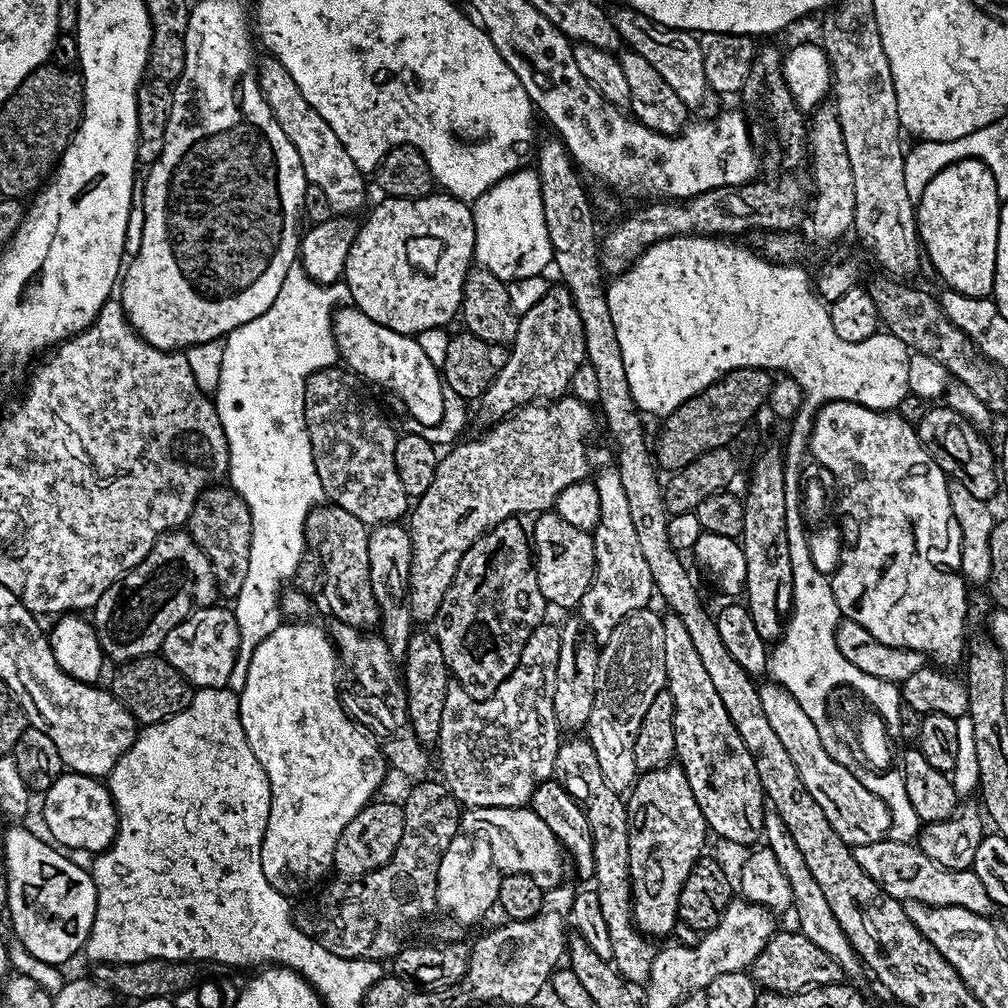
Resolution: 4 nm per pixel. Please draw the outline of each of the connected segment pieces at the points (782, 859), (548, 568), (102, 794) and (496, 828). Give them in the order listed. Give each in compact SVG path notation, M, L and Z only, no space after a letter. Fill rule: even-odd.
M771 810L764 813L763 839L766 841L767 847L771 848L772 853L776 855L776 861L782 866L782 872L786 874L786 878L790 882L792 908L794 913L796 912L797 922L800 923L797 924L799 932L806 938L810 938L810 942L814 942L814 946L826 950L826 954L830 954L830 958L834 958L834 962L838 962L840 969L849 977L858 975L859 972L862 972L860 957L856 955L852 943L846 938L842 926L838 926L838 918L834 918L834 910L830 910L830 905L826 903L826 897L822 894L822 889L818 887L818 881L815 880L814 874L810 874L810 870L806 867L806 858L802 858L802 850L798 850L798 846L794 846L794 838L790 838L782 818L778 818L778 814Z
M554 510L539 513L533 520L536 521L532 528L530 524L530 543L534 553L536 581L544 599L549 605L575 609L582 602L582 594L590 590L596 569L592 532L578 530L578 526L566 522L566 518Z
M64 770L48 791L43 793L42 800L44 800L44 824L49 832L47 835L61 849L77 848L80 852L99 854L114 842L116 804L108 792L107 783L101 782L97 777Z
M531 807L469 808L460 817L465 833L475 834L490 846L490 854L501 873L517 872L534 878L542 889L556 888L564 879L566 856L561 844Z

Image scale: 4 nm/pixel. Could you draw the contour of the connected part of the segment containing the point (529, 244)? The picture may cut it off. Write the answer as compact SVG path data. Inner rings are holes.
M525 166L502 178L471 205L476 231L474 260L505 282L547 273L552 264L546 214L542 214L542 186L538 174Z

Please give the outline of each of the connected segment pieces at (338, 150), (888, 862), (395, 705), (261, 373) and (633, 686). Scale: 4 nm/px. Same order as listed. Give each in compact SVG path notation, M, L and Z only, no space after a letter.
M265 55L264 61L256 64L256 81L264 95L264 101L270 106L274 118L278 118L278 126L282 126L282 134L290 138L294 150L298 150L298 158L302 158L302 170L309 184L318 186L322 194L326 194L326 202L330 202L333 213L356 214L364 204L365 173L354 166L354 158L346 154L346 146L338 142L338 134L330 130L326 118L302 98L302 90L298 90L298 82L290 78L286 66L282 66L275 56Z
M885 838L873 844L857 844L852 853L858 866L862 866L862 870L866 870L866 874L870 874L870 878L874 878L874 882L878 882L878 886L882 886L882 890L895 900L913 900L931 907L964 907L982 916L993 911L990 894L986 894L986 886L982 886L976 872L938 866L938 862L934 862L934 858L926 858L915 843L903 844Z
M333 621L332 626L328 628L329 635L332 637L333 644L336 646L337 657L339 661L352 668L351 677L354 681L361 684L362 689L366 694L373 694L387 701L391 708L391 717L394 718L394 722L397 726L397 731L391 740L385 741L382 746L382 751L385 756L385 761L388 766L394 771L400 772L402 775L410 778L409 780L423 779L429 772L427 772L430 766L430 758L427 754L429 752L425 745L418 742L417 736L414 735L412 729L407 727L408 725L408 699L406 698L406 692L403 684L403 679L397 666L396 661L389 652L389 648L386 646L383 637L376 634L371 634L350 624L342 623L340 621Z
M299 263L292 264L290 270L286 270L286 278L282 278L282 286L278 289L278 298L274 298L274 302L270 306L270 310L266 310L266 314L258 314L258 318L254 318L250 322L246 322L242 326L238 326L233 332L228 333L223 337L222 343L222 374L218 374L218 386L214 393L214 403L216 413L222 422L222 430L226 434L226 442L228 443L228 474L226 477L227 483L244 499L246 506L250 510L250 522L252 523L252 533L250 534L250 566L246 570L246 578L242 582L242 590L238 590L238 594L234 597L234 611L236 613L236 621L238 622L238 638L240 639L240 651L236 654L234 662L234 670L230 670L230 678L227 682L227 687L238 690L242 686L246 686L246 670L250 664L250 658L254 654L254 650L258 650L258 646L266 638L270 638L270 634L274 634L274 630L282 622L282 613L278 605L281 603L281 592L283 584L291 581L294 570L298 566L298 562L306 554L306 541L304 539L304 523L312 509L325 503L326 497L322 490L322 482L316 473L316 467L312 461L312 443L310 442L310 434L308 427L304 421L304 391L306 390L306 382L315 372L320 372L324 368L331 368L337 363L338 353L336 351L336 339L332 333L332 317L337 308L347 305L350 297L348 294L348 286L343 282L334 284L317 284L315 280L311 280L306 270Z
M651 607L634 610L634 614L622 618L622 622L614 626L610 638L603 641L599 649L594 710L590 710L586 738L594 746L594 754L598 754L598 766L602 766L602 778L606 778L610 787L621 794L627 793L638 779L634 762L634 738L638 734L638 726L642 726L642 717L646 715L650 702L654 702L654 698L658 698L658 694L665 691L668 682L664 616L652 611Z

